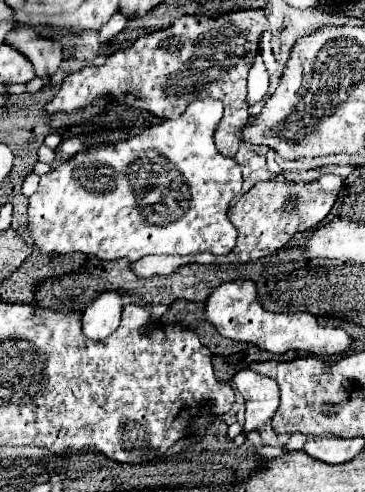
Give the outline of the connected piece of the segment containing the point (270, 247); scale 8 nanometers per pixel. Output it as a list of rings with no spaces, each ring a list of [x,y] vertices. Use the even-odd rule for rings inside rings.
[[[323,175],[317,181],[265,181],[257,183],[249,189],[231,209],[229,219],[237,229],[237,245],[231,253],[213,255],[213,253],[197,253],[197,255],[147,255],[133,263],[133,273],[139,277],[153,275],[169,275],[181,265],[187,263],[247,263],[257,261],[261,257],[269,257],[277,249],[281,249],[295,233],[313,229],[319,225],[331,211],[339,191],[343,187],[343,177],[339,175]]]

